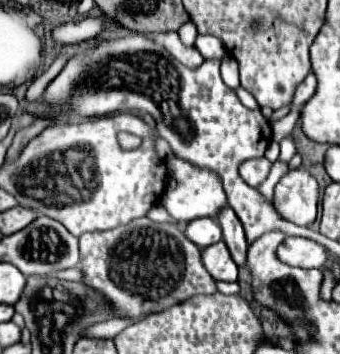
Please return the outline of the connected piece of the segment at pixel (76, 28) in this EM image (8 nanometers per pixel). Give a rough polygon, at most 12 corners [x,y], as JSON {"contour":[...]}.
{"contour":[[97,18],[69,22],[53,30],[59,44],[97,36],[103,22]]}

